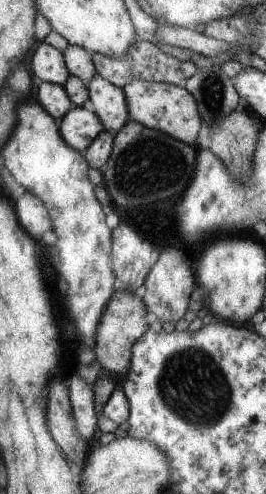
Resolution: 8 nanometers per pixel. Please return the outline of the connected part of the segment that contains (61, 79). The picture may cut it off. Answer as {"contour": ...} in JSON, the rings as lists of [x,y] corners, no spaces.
{"contour":[[[39,42],[37,49],[30,57],[30,66],[39,82],[49,82],[62,86],[70,76],[70,71],[64,60],[64,53],[57,48]]]}

